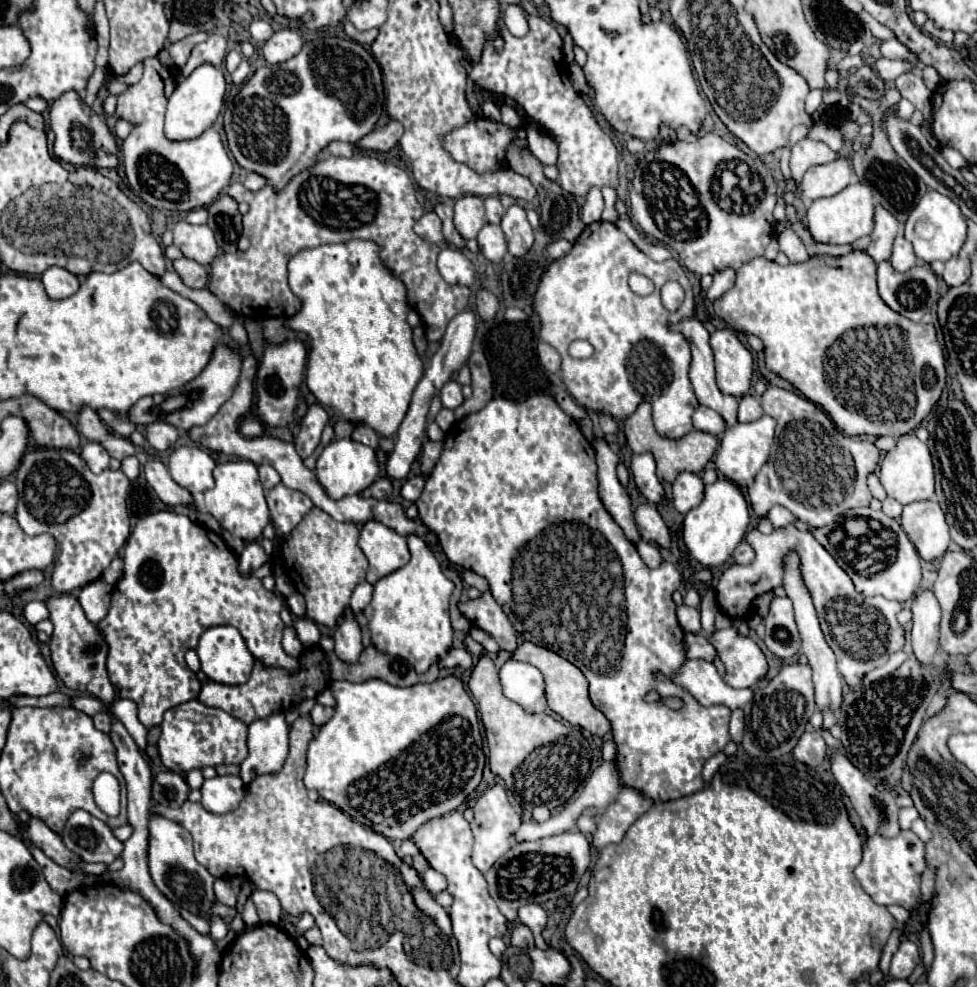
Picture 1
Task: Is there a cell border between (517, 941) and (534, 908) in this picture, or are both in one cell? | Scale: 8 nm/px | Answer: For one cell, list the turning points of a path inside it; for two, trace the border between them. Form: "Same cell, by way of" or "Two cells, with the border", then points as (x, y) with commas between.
Two cells, with the border (517, 922), (519, 924), (524, 924), (526, 927), (528, 927), (530, 931), (532, 931), (535, 940), (535, 946)

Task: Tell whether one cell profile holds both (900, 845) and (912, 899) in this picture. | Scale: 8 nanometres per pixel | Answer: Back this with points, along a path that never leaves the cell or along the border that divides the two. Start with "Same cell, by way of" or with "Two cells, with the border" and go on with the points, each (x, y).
Same cell, by way of (901, 874)

